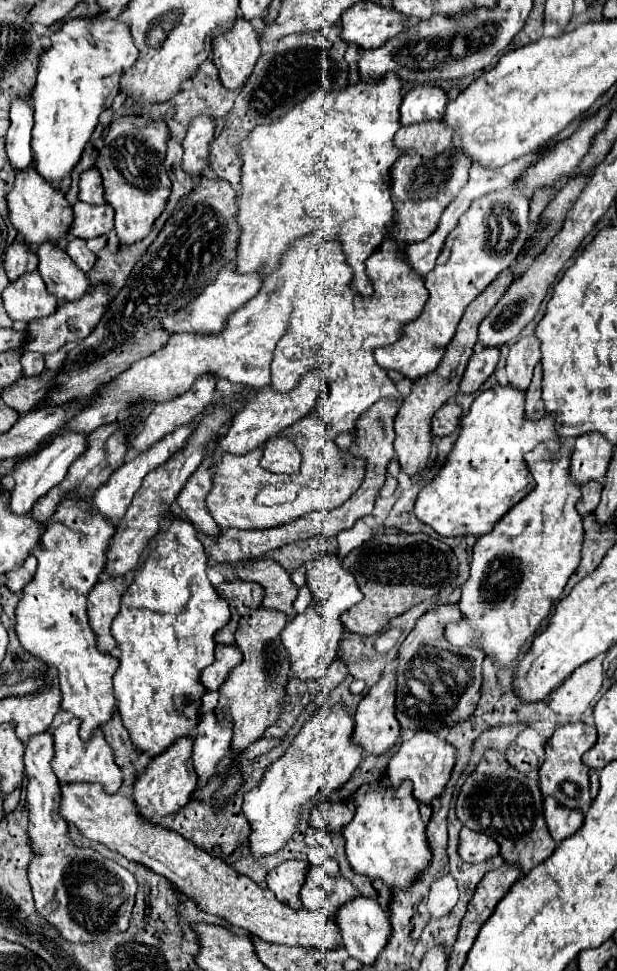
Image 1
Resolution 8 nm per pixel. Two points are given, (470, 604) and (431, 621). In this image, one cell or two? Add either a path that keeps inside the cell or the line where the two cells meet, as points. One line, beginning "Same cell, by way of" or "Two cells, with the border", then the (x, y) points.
Two cells, with the border (457, 604), (458, 608), (462, 611), (462, 619), (458, 623), (451, 623), (445, 625), (444, 638), (452, 646), (457, 646), (458, 648), (473, 647)

